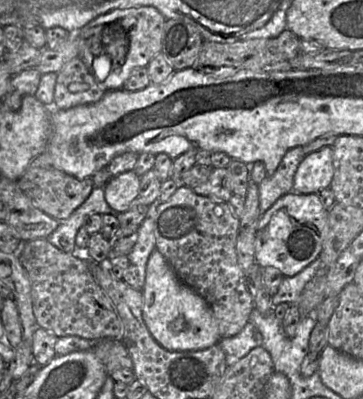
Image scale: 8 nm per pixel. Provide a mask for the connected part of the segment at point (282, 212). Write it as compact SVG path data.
M291 190L278 198L260 216L255 235L255 263L272 266L285 276L294 276L319 257L326 235L328 213L317 194Z

